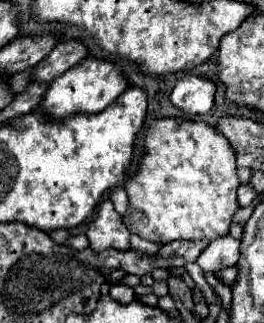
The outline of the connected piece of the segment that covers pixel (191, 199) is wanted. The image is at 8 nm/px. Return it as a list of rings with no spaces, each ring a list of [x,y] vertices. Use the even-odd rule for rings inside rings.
[[[163,118],[153,122],[145,132],[147,154],[139,170],[127,180],[125,190],[129,194],[129,210],[123,216],[125,226],[131,234],[137,234],[145,240],[167,244],[173,240],[209,240],[227,236],[233,224],[235,212],[241,208],[237,202],[239,176],[235,166],[235,150],[225,136],[215,132],[201,120],[183,120],[183,118]]]

